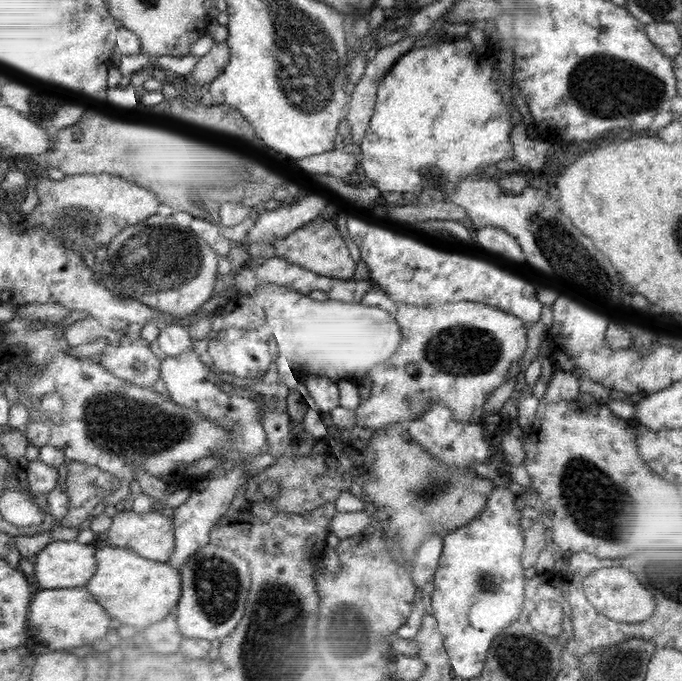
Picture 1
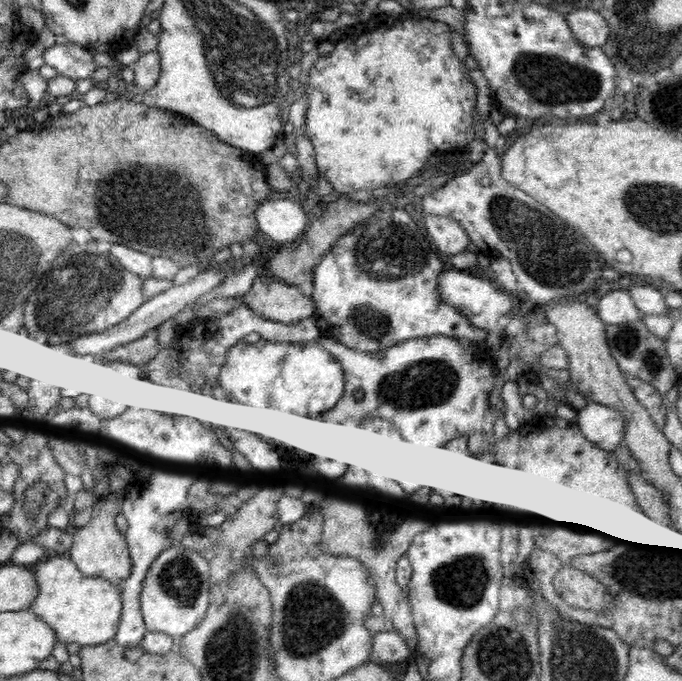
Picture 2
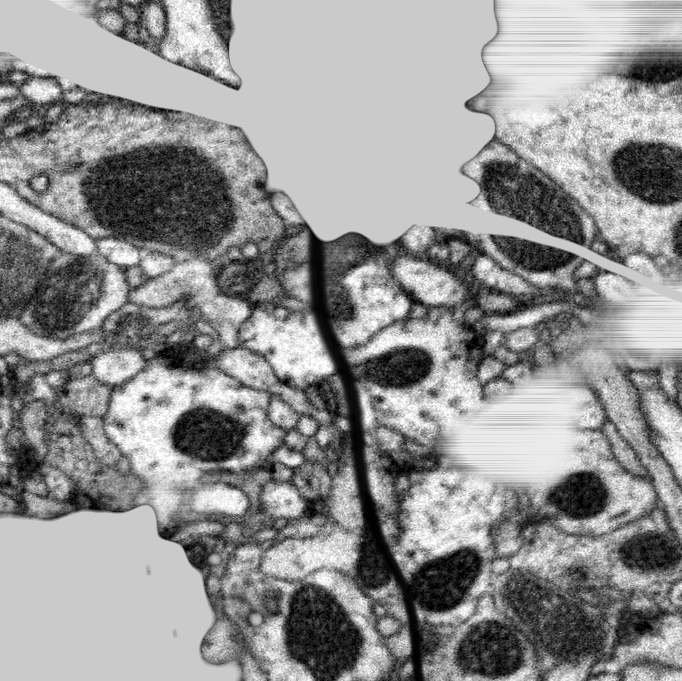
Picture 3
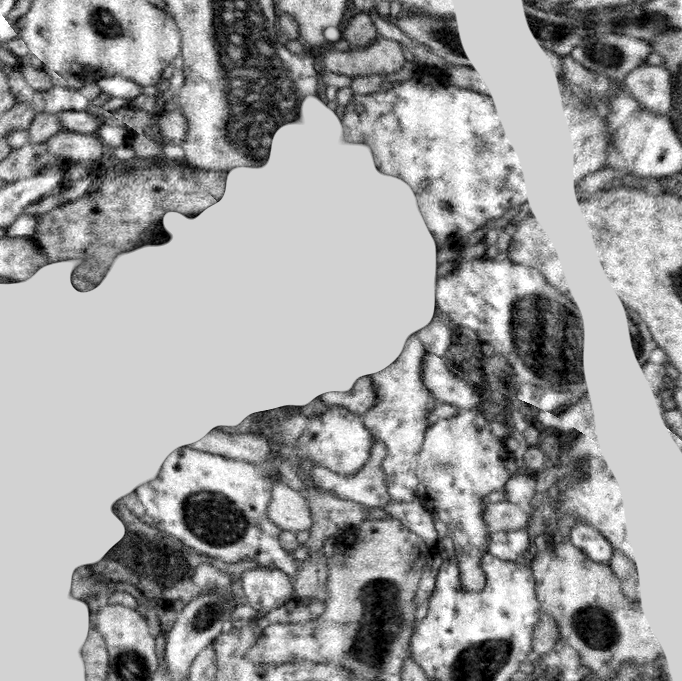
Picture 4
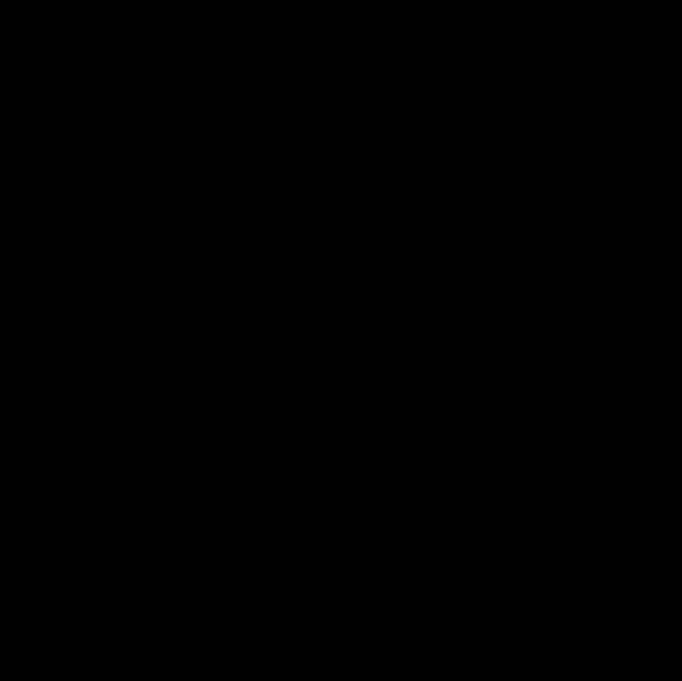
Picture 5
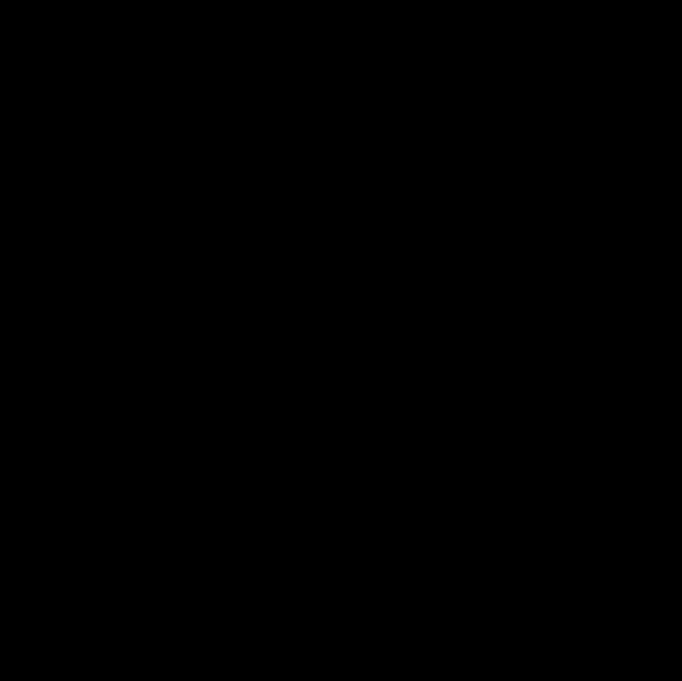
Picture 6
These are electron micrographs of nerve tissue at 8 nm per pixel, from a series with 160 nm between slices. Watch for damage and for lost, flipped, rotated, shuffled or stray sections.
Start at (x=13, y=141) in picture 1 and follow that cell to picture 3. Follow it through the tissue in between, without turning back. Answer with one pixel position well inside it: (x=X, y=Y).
(x=0, y=197)

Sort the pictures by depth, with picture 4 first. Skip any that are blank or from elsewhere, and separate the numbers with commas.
4, 3, 2, 1

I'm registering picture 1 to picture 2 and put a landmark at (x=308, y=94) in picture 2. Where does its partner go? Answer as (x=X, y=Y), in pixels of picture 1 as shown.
(x=365, y=101)

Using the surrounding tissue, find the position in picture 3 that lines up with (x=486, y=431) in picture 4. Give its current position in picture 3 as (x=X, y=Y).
(x=445, y=321)

